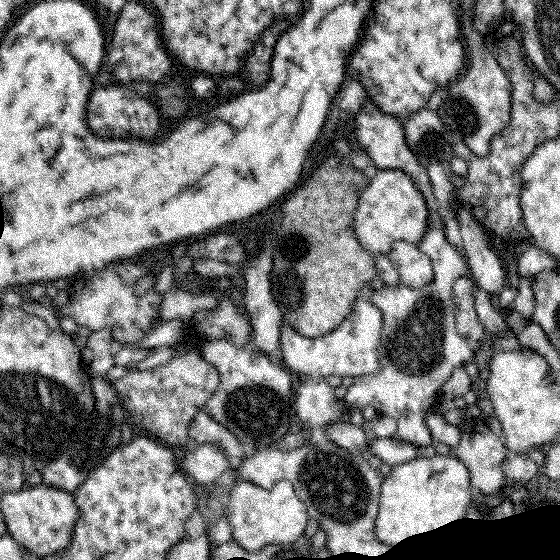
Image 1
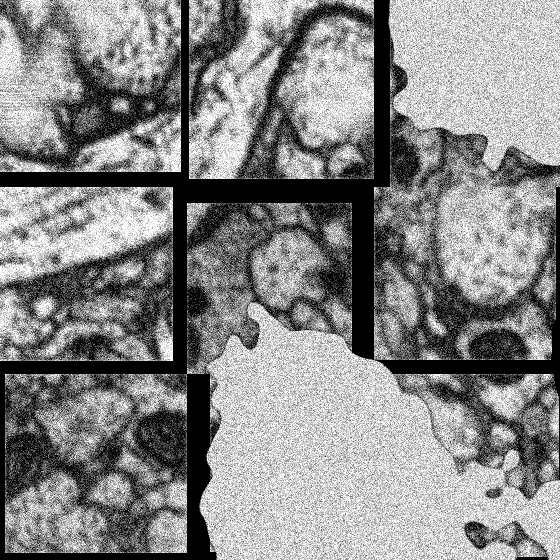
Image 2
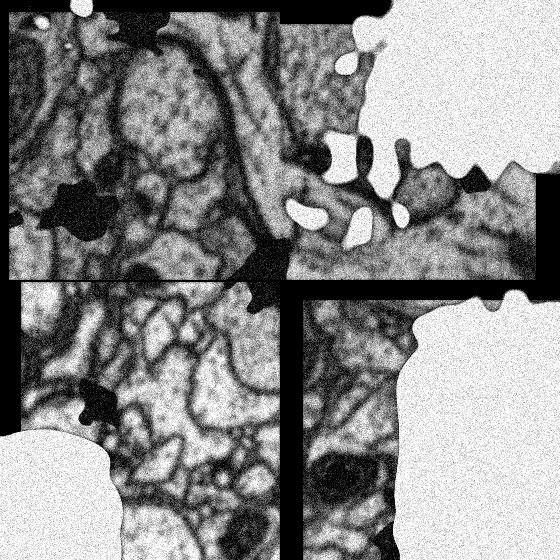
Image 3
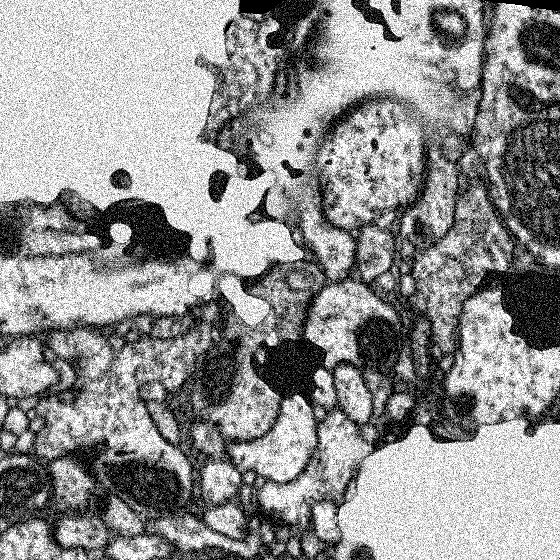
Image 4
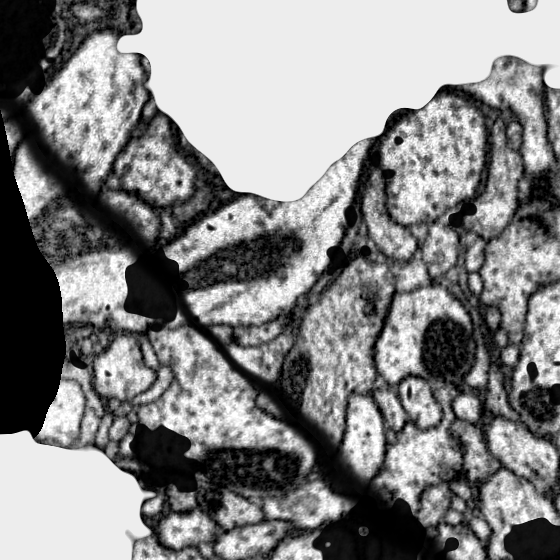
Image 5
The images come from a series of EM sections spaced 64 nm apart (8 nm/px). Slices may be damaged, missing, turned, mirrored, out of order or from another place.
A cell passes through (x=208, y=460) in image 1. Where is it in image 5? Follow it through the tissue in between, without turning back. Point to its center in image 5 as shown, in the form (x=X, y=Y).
(x=177, y=530)

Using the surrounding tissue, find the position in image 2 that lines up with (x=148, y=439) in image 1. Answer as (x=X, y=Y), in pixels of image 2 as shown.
(x=66, y=466)

